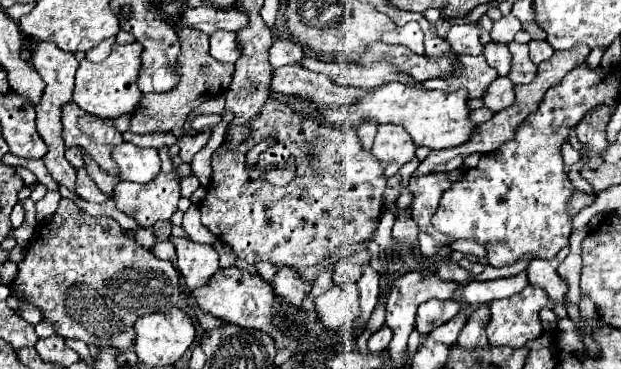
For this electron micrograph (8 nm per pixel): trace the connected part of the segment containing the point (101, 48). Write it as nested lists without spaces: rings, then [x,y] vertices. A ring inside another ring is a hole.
[[[110,37],[110,39],[106,39],[104,43],[100,43],[98,47],[94,47],[92,51],[88,51],[86,53],[86,57],[90,59],[90,61],[102,61],[108,53],[110,53],[110,47],[112,47],[112,43],[114,43],[114,37]]]

